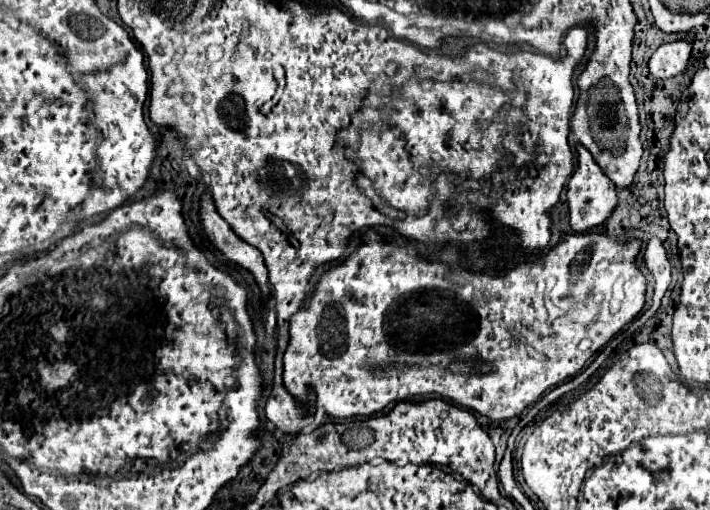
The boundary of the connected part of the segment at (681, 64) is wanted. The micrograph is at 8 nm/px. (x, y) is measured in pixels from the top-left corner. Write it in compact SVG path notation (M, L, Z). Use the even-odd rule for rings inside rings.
M675 41L663 43L649 59L649 71L655 79L671 79L679 75L691 57L691 43L689 41Z

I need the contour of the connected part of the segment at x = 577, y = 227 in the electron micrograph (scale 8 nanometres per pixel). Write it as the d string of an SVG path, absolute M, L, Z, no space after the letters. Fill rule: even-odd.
M577 145L575 149L577 149L579 165L577 165L575 173L571 175L571 183L567 185L567 201L569 201L569 209L571 209L571 227L573 227L573 231L585 233L587 229L601 225L611 215L611 211L617 205L617 191L615 191L617 187L599 169L599 165L593 161L591 153L583 145Z

